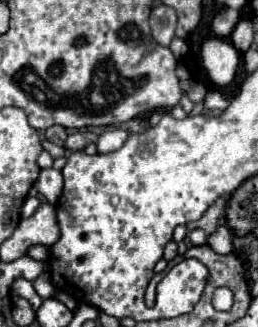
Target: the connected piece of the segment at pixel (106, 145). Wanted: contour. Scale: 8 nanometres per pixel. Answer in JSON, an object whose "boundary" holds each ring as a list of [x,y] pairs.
{"boundary":[[[111,128],[111,130],[107,130],[107,132],[103,132],[103,134],[99,136],[99,140],[97,140],[97,150],[99,150],[99,152],[115,152],[115,150],[119,150],[119,148],[127,142],[129,136],[131,136],[129,130]]]}

